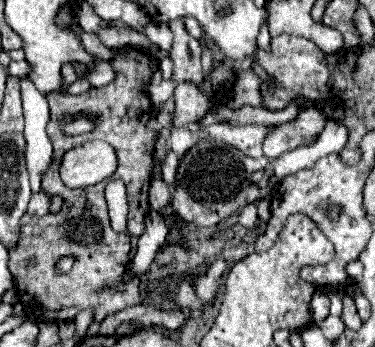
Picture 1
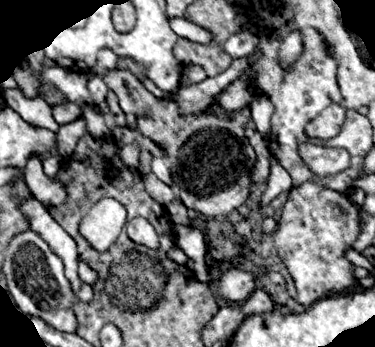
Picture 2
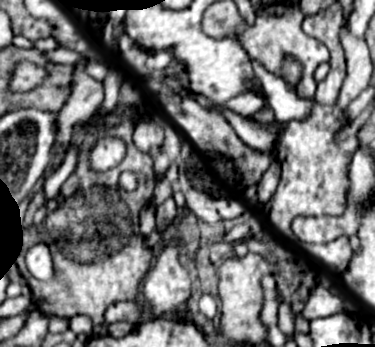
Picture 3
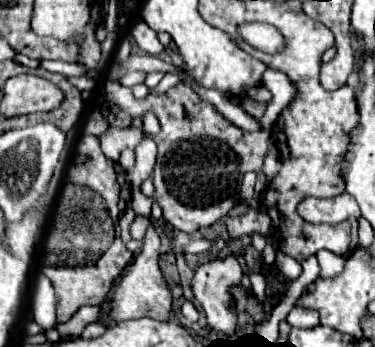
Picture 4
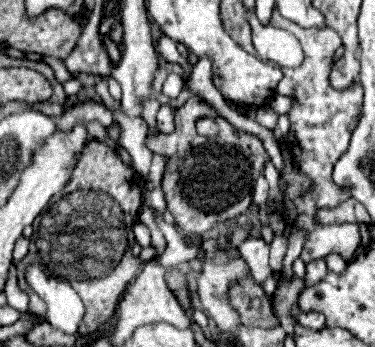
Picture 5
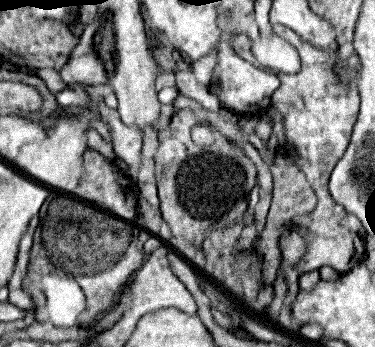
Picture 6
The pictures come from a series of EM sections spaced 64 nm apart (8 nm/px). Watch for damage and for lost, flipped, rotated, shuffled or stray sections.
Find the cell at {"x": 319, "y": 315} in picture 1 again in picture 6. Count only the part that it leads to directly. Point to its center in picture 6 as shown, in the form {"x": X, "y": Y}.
{"x": 349, "y": 308}

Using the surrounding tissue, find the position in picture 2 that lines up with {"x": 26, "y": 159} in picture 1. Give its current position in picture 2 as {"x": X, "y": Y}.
{"x": 47, "y": 254}

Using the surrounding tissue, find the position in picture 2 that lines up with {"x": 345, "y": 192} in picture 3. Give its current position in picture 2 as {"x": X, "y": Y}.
{"x": 330, "y": 78}

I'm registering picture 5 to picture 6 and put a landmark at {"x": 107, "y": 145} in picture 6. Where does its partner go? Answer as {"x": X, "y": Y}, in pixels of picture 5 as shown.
{"x": 111, "y": 137}

